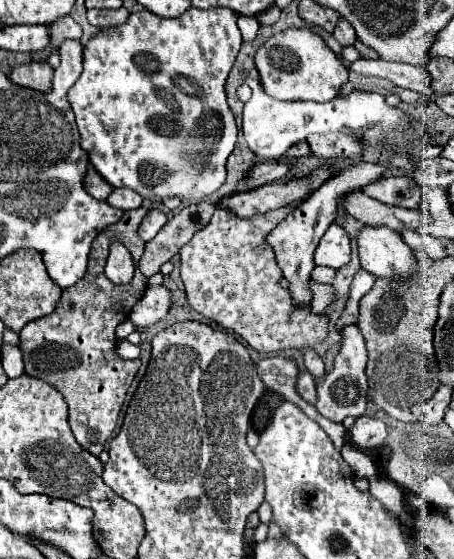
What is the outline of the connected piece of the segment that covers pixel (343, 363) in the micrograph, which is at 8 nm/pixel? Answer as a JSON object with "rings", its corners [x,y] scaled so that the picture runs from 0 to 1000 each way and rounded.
{"rings":[[[771,580],[753,594],[753,619],[736,644],[731,665],[700,683],[700,719],[696,733],[731,755],[753,755],[762,744],[797,744],[806,737],[806,712],[811,712],[811,683],[806,683],[806,615],[784,580]]]}

